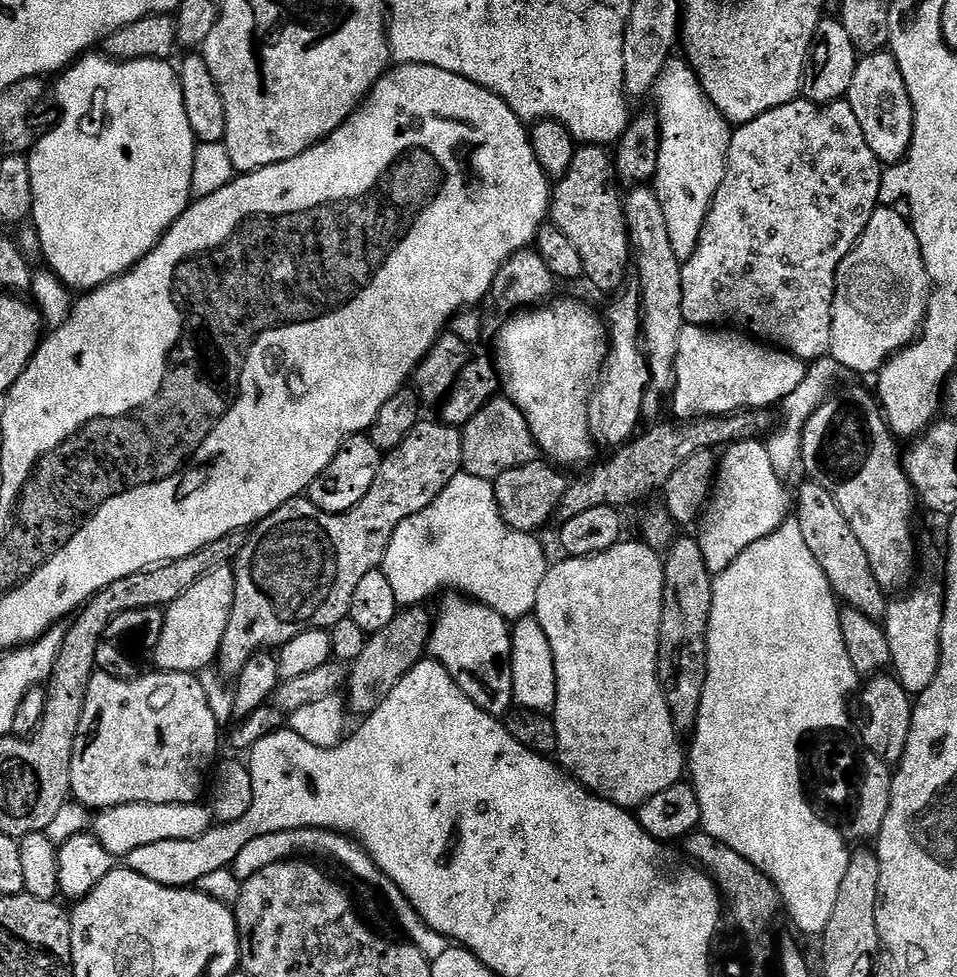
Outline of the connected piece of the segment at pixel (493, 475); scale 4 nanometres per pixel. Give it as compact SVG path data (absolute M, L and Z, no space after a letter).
M507 398L492 400L470 422L463 425L462 435L462 468L474 478L495 482L506 470L514 466L526 466L526 462L537 459L536 439L518 406Z

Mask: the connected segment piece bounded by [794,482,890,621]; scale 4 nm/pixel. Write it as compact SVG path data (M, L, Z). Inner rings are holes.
M804 482L800 493L794 496L794 519L802 526L802 534L810 554L818 558L818 566L822 566L822 574L830 582L832 591L845 605L852 607L866 618L883 621L888 615L889 597L882 585L874 578L874 570L870 566L870 558L866 550L862 550L862 542L850 530L850 522L842 510L838 510L838 502L834 502L834 494L826 490L826 486L815 482Z

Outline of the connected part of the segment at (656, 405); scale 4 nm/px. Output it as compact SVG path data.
M636 186L623 197L624 217L628 223L628 239L634 253L634 272L640 275L640 311L642 313L642 343L648 357L648 374L651 387L644 399L644 416L656 416L660 412L660 392L667 393L674 383L678 338L684 329L682 314L682 262L670 246L670 229L666 226L666 214L662 214L662 202L652 186Z

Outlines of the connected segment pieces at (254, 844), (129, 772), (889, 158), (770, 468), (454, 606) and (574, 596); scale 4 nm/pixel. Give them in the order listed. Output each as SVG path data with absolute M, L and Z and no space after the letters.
M303 828L293 832L272 832L268 836L259 836L246 842L244 849L238 853L238 858L234 858L231 869L233 874L243 882L254 878L254 874L258 874L258 870L266 870L266 866L283 864L299 857L296 856L299 852L314 852L320 856L324 855L337 860L338 863L349 868L354 875L361 876L370 887L377 888L388 899L393 914L400 919L400 928L408 935L405 936L407 943L422 950L422 954L428 960L434 961L449 948L450 941L442 934L438 934L438 930L426 926L426 922L418 914L418 910L414 910L414 906L406 898L406 894L402 894L402 890L398 890L395 882L372 861L367 850L351 836L345 836L343 832L329 832L326 828Z
M97 670L88 683L86 706L82 706L82 722L78 722L78 738L74 738L74 750L70 762L72 796L89 810L117 808L123 804L195 804L201 799L200 795L202 797L205 795L210 773L217 763L216 751L220 748L220 732L222 732L222 725L217 722L214 710L210 710L210 702L206 698L206 690L202 686L199 675L190 672L152 670L149 676L140 674L135 679L119 680Z
M891 51L870 52L857 59L846 99L858 118L858 126L862 126L862 134L866 134L866 146L874 150L881 165L900 163L908 153L914 134L914 106L902 70L898 70L898 62Z
M739 440L737 444L729 444L723 449L722 455L718 460L718 471L715 478L715 489L711 494L711 499L707 503L707 507L702 513L702 519L699 521L700 532L698 531L698 539L702 546L702 558L706 558L706 566L708 571L713 574L725 572L732 565L734 558L738 558L738 554L742 554L742 550L746 550L754 542L758 542L762 538L766 538L766 534L774 534L774 530L778 530L782 526L782 522L789 519L790 516L790 492L784 489L785 481L776 473L776 464L770 458L767 447L760 440Z
M448 594L444 598L440 604L440 616L438 612L432 626L432 636L428 640L431 659L446 669L450 678L458 682L458 686L478 707L491 716L503 717L514 704L511 678L512 628L509 621L502 619L493 608L463 594Z
M639 539L627 540L615 544L602 554L568 556L561 564L553 563L546 578L542 578L542 586L538 586L538 602L534 615L545 631L546 638L549 639L550 648L553 650L554 670L557 672L557 702L551 713L558 734L555 759L572 779L584 785L596 796L601 796L609 805L617 804L620 808L628 808L624 810L636 810L650 798L654 798L654 794L662 794L662 790L670 790L670 786L679 784L685 779L686 748L685 745L684 748L680 745L682 736L670 714L670 706L666 702L658 678L658 638L664 605L664 560L661 553L649 544Z

